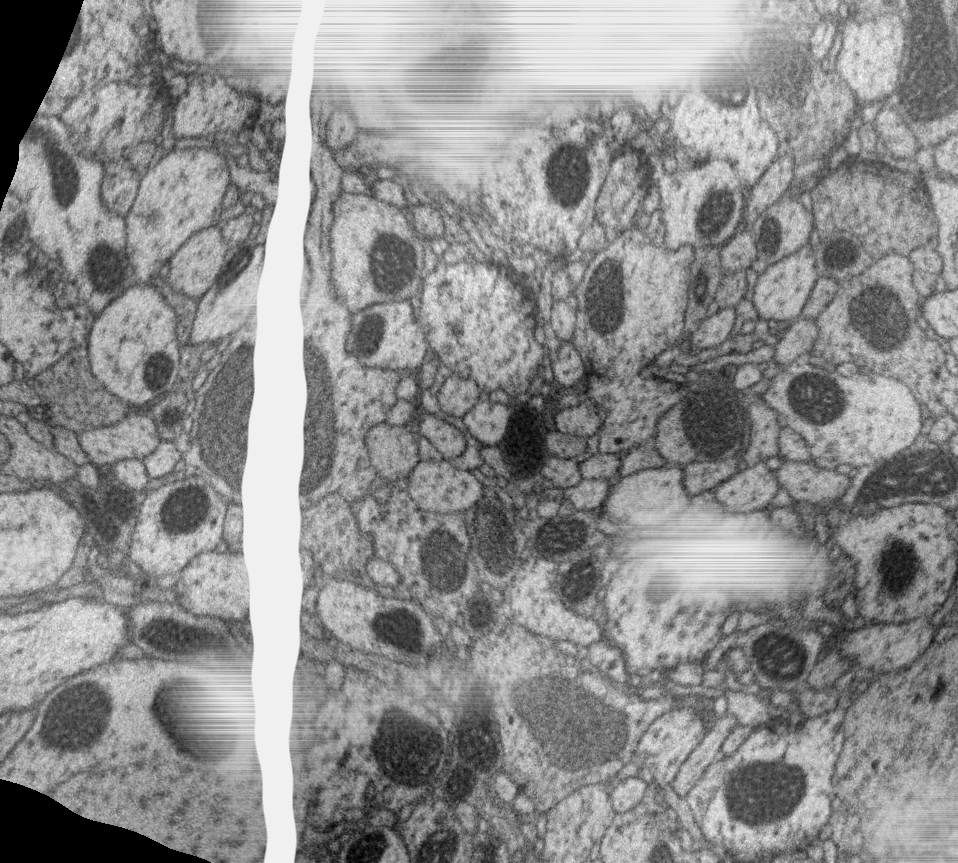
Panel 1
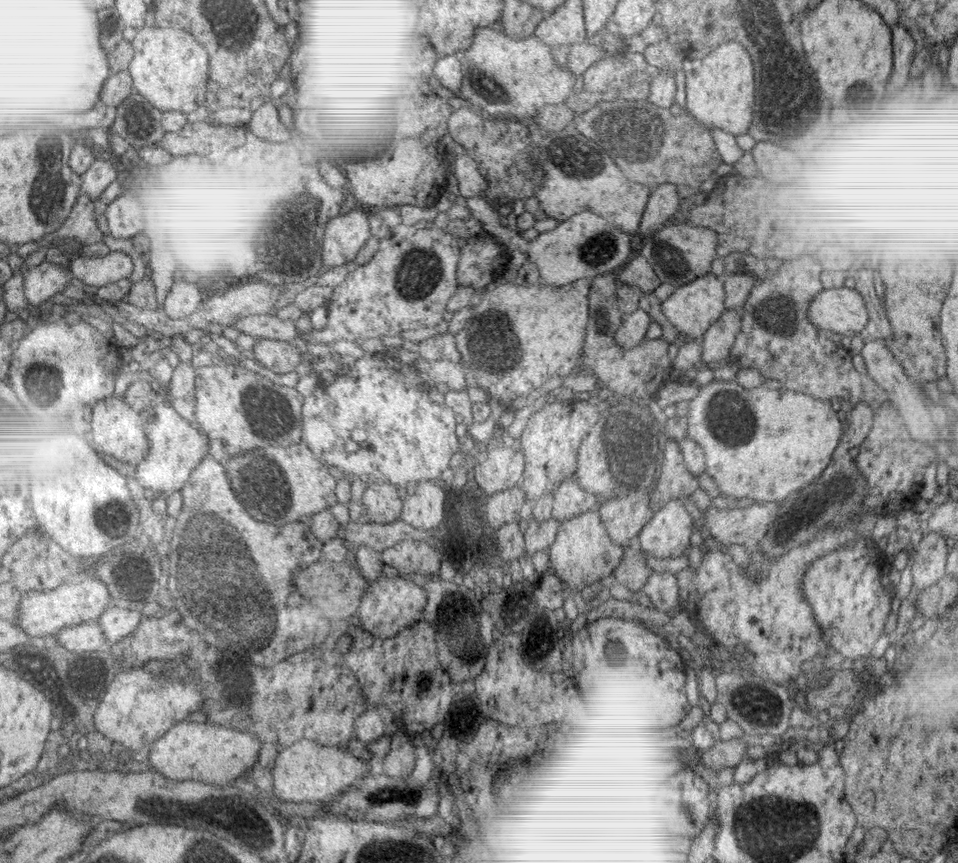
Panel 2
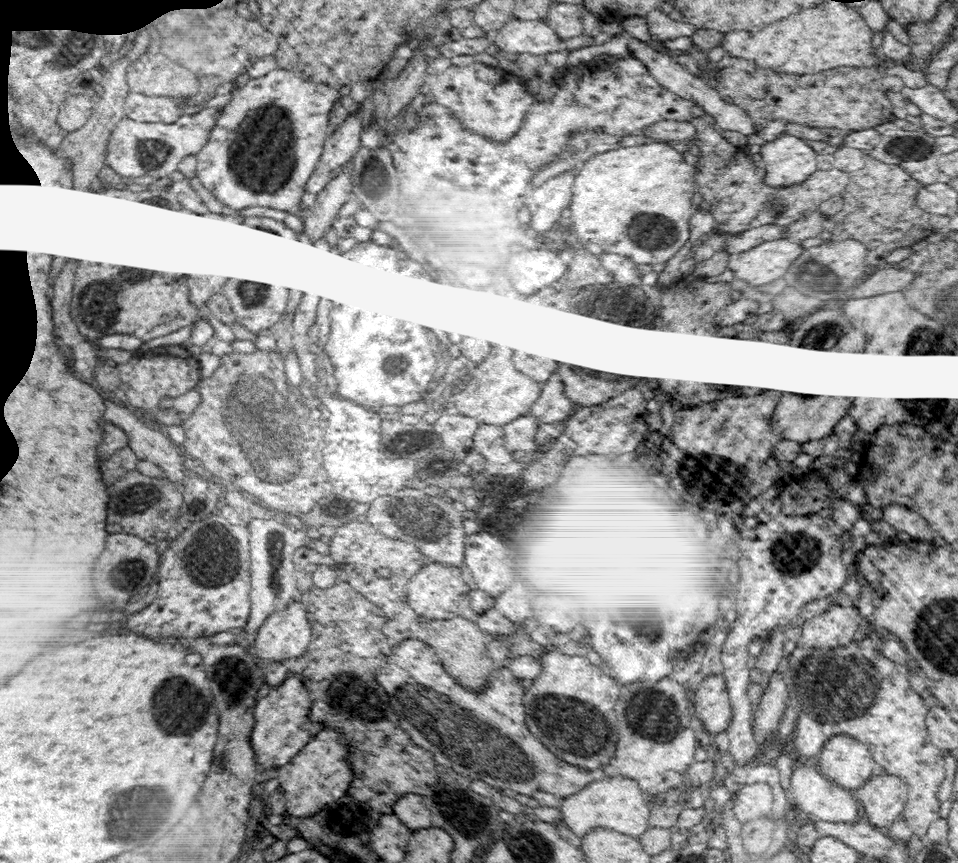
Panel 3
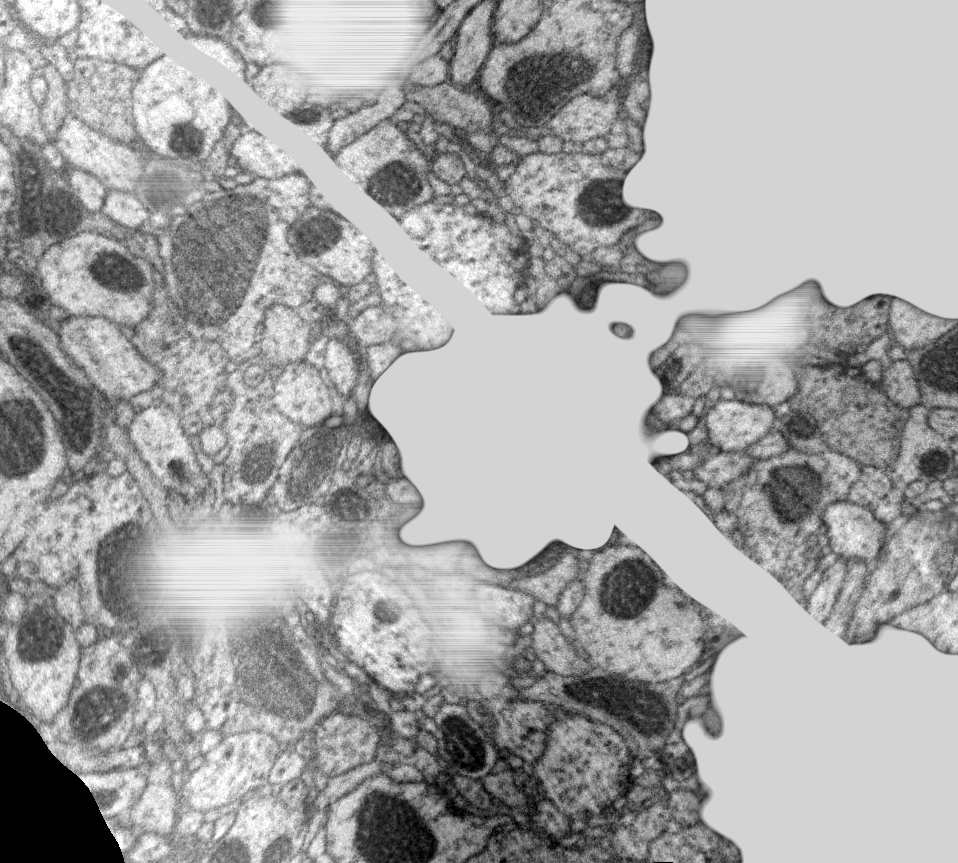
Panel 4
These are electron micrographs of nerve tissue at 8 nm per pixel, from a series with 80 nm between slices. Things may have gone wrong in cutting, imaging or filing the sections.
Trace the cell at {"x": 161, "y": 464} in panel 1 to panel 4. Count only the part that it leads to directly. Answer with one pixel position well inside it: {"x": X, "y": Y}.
{"x": 126, "y": 210}

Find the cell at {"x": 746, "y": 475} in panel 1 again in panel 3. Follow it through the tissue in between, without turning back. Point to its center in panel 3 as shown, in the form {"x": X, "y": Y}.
{"x": 531, "y": 270}

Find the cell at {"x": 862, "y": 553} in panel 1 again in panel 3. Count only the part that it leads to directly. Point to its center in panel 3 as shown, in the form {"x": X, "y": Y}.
{"x": 489, "y": 102}

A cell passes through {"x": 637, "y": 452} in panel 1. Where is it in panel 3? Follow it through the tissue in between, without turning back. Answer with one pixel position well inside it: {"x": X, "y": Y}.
{"x": 551, "y": 408}

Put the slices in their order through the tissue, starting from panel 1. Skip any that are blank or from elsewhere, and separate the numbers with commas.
1, 4, 2, 3

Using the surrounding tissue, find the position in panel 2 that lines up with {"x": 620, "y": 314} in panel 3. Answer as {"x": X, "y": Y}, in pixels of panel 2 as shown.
{"x": 633, "y": 439}

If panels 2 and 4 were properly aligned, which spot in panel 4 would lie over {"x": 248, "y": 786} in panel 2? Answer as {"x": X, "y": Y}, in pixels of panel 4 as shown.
{"x": 108, "y": 403}

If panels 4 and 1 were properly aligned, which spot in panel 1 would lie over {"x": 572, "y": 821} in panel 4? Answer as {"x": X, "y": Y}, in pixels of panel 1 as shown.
{"x": 926, "y": 622}

